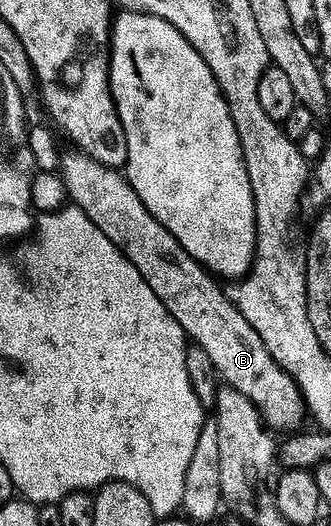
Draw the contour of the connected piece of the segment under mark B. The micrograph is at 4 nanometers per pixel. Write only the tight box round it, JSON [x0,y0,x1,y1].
[60,151,308,430]

